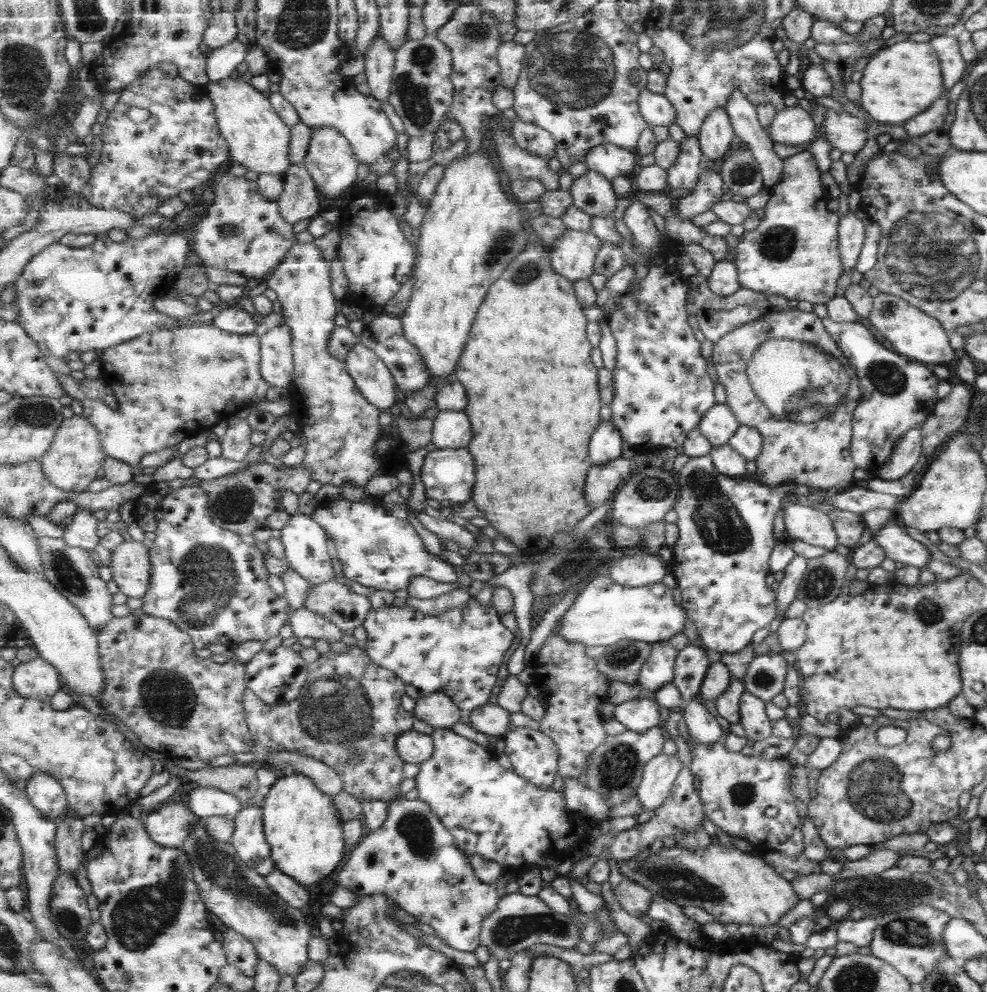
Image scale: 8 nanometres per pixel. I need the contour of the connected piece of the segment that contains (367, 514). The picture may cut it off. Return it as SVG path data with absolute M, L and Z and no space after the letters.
M344 496L317 506L313 514L337 546L345 576L378 590L409 590L414 578L427 576L442 582L458 582L460 576L450 562L441 560L424 546L422 536L408 520L387 512L374 499L350 501Z

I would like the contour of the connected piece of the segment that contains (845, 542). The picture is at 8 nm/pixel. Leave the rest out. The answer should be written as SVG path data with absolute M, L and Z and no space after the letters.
M833 509L828 512L828 516L840 545L848 549L854 549L860 545L865 528L862 515L849 510Z

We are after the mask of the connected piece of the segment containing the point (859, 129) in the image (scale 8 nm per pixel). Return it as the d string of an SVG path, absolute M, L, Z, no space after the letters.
M827 109L823 126L826 140L842 153L858 154L871 136L864 120L846 111Z

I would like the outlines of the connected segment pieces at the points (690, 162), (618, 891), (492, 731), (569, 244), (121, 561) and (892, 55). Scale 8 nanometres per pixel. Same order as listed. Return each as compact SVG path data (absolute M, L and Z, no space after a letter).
M686 135L678 162L668 169L669 181L673 188L695 189L698 186L702 154L698 137Z
M626 880L615 888L614 894L622 908L630 914L640 918L650 915L655 893L646 886Z
M488 702L473 710L470 719L470 722L476 726L476 730L480 731L483 736L502 738L511 731L512 711L498 702Z
M568 228L568 232L556 242L552 248L554 269L563 276L568 277L575 284L579 280L592 279L597 274L596 264L604 240L594 232L580 232Z
M129 540L113 552L111 568L121 592L130 598L146 598L153 584L153 557L150 548Z
M902 40L876 51L863 70L860 104L868 115L882 124L902 124L928 109L942 89L944 78L936 51L925 42Z

